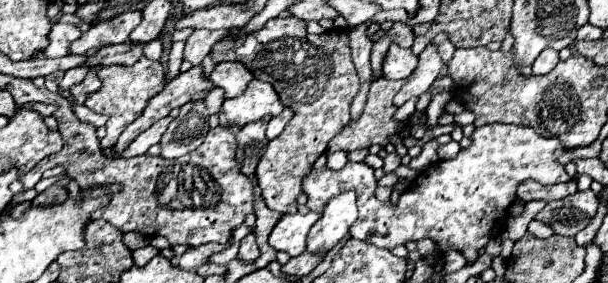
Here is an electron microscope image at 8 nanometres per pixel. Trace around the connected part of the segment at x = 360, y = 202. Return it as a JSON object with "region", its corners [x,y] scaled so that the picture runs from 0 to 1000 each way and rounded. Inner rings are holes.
{"region":[[[808,435],[785,449],[775,498],[778,505],[768,527],[758,527],[752,555],[735,569],[725,562],[692,604],[673,668],[656,696],[656,717],[643,739],[640,717],[617,696],[620,640],[613,597],[600,576],[581,569],[571,569],[561,604],[544,604],[538,590],[512,604],[498,633],[498,675],[508,696],[505,731],[512,746],[528,746],[544,696],[571,668],[584,668],[590,774],[577,802],[577,837],[633,880],[709,837],[722,880],[742,866],[762,887],[768,922],[778,929],[788,880],[798,873],[804,845],[827,823],[837,724],[847,710],[847,675],[857,640],[880,633],[893,654],[906,654],[936,640],[939,625],[916,569],[929,541],[929,519],[913,498],[913,484],[900,491],[883,477],[877,449]]]}

